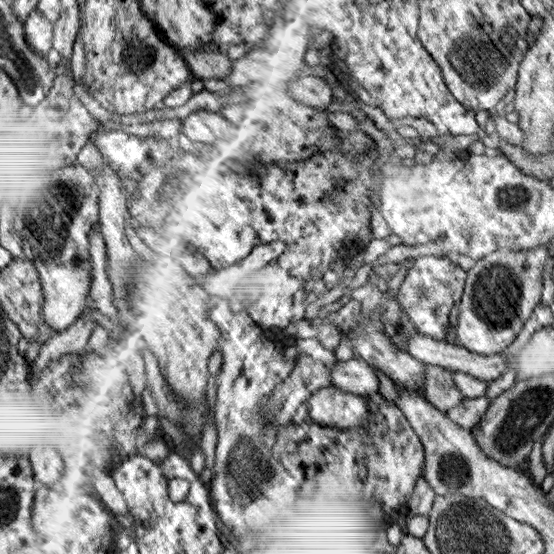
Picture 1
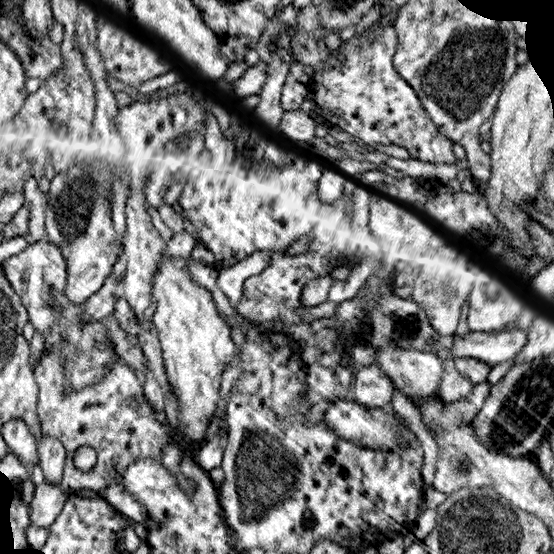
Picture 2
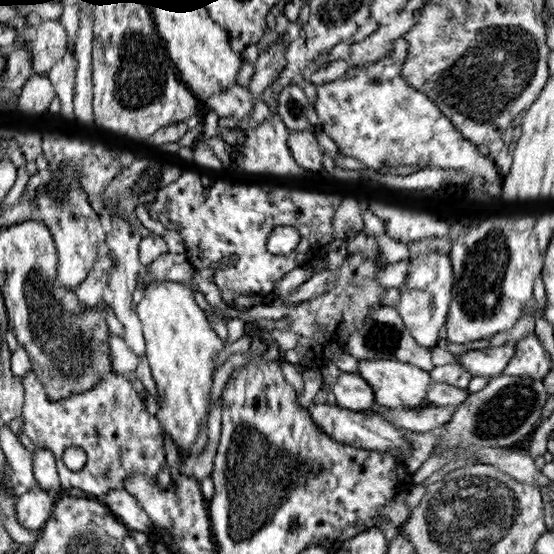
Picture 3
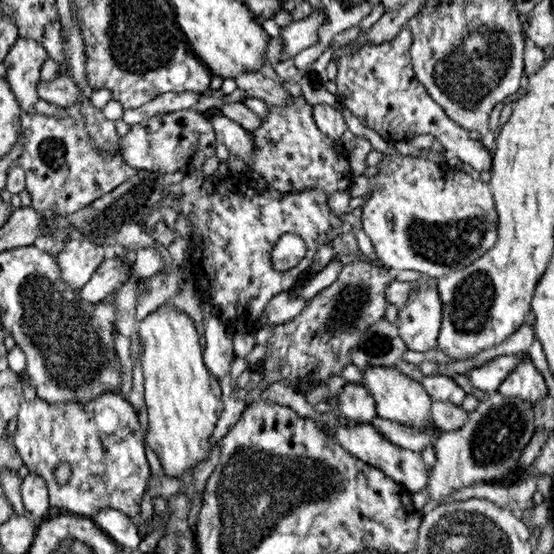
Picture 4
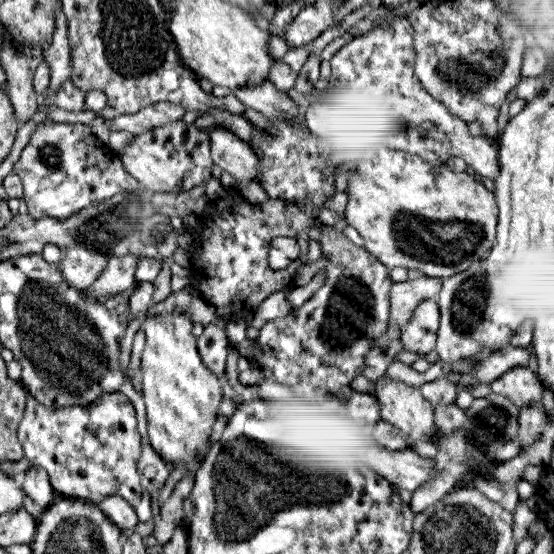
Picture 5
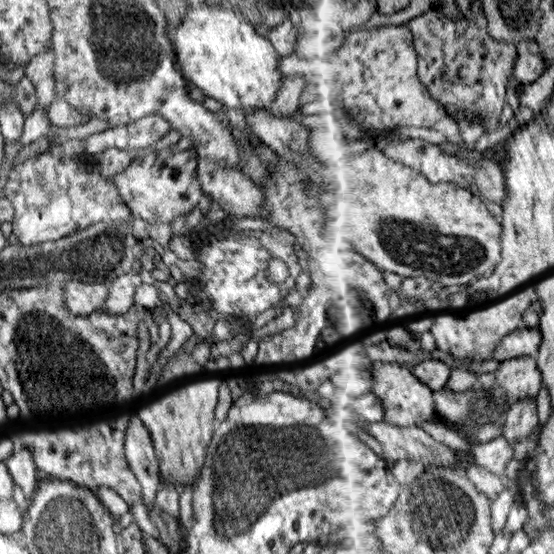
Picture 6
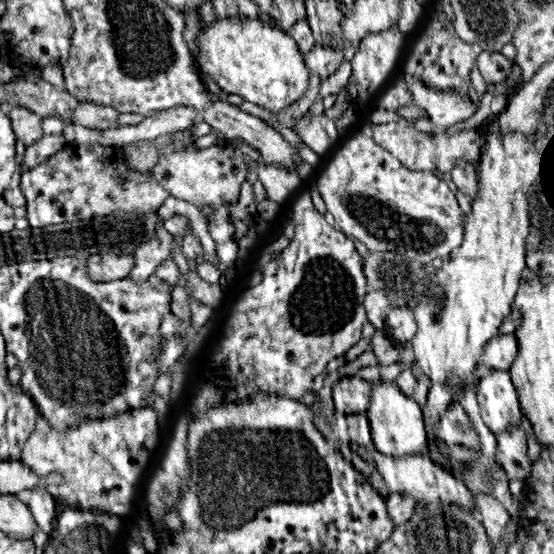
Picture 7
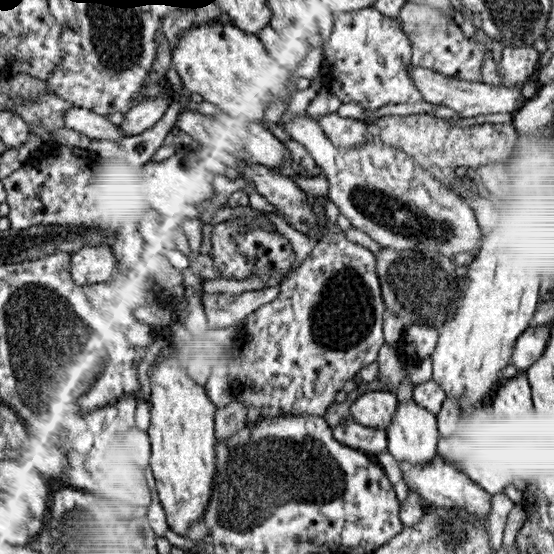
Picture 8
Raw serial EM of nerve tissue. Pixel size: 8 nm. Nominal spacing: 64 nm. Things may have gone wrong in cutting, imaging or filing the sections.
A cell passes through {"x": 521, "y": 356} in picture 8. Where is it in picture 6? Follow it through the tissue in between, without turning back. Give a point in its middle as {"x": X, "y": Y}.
{"x": 525, "y": 342}

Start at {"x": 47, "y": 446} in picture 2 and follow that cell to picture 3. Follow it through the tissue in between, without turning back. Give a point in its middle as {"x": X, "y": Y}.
{"x": 43, "y": 465}

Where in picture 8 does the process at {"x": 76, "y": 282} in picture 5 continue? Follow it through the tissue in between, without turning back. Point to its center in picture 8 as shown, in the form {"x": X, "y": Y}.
{"x": 88, "y": 265}

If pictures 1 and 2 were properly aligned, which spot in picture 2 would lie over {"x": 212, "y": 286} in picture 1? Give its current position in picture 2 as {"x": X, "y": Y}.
{"x": 221, "y": 282}

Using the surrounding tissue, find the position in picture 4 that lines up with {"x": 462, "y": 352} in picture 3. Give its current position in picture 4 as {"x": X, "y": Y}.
{"x": 458, "y": 362}

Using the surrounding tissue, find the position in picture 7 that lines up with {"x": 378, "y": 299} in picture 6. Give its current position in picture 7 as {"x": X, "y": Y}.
{"x": 358, "y": 272}

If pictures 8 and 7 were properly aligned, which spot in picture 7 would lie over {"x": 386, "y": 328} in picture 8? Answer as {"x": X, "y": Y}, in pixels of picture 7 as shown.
{"x": 364, "y": 315}

